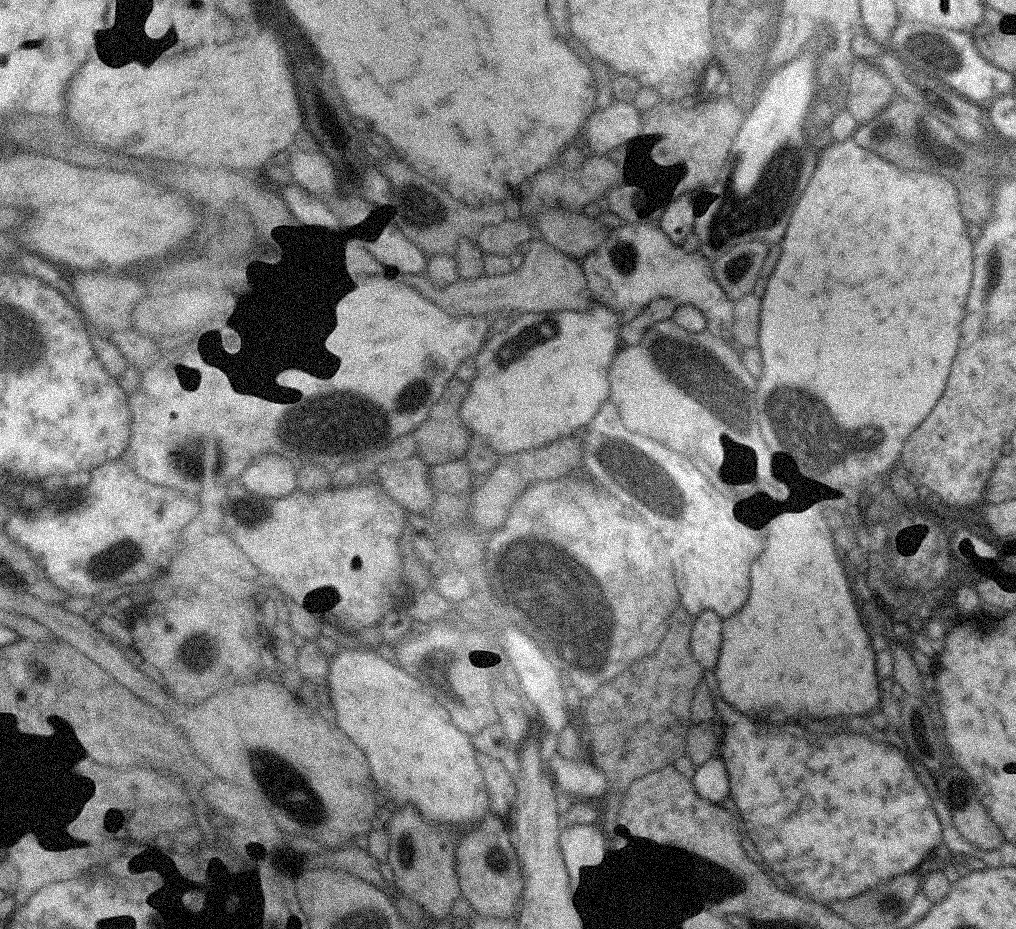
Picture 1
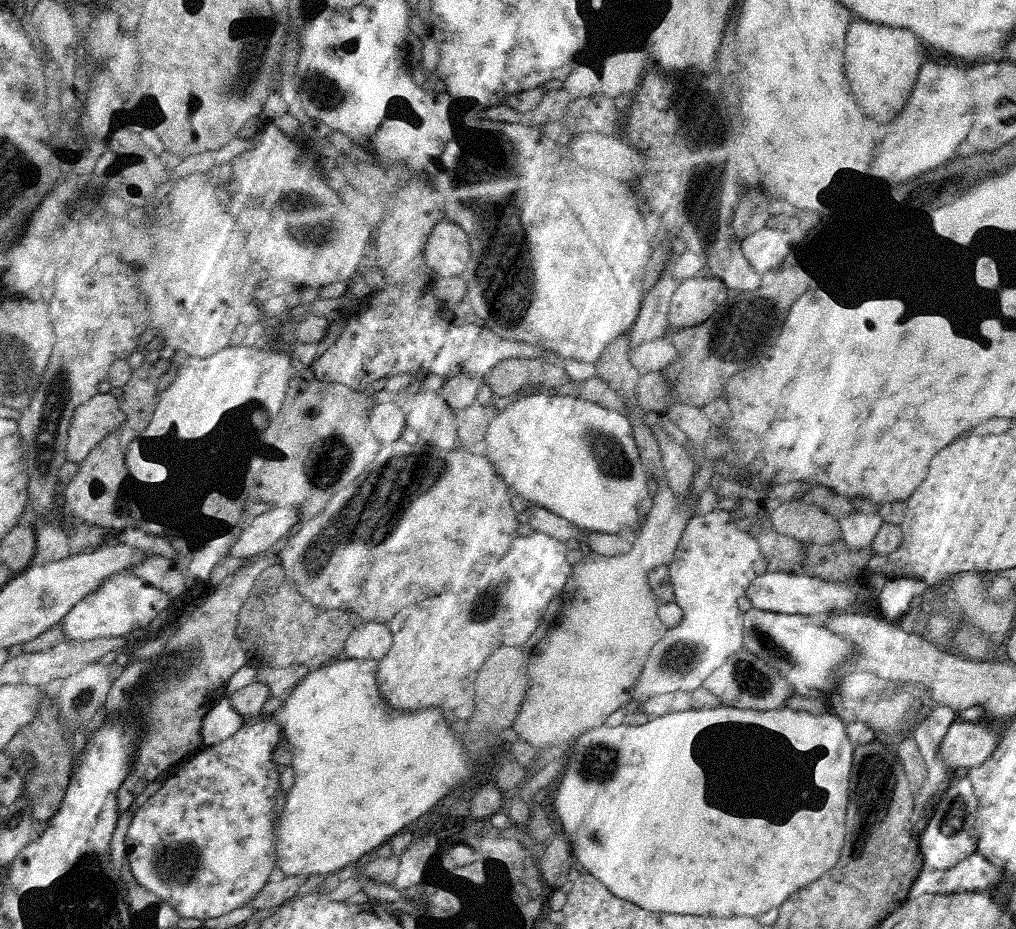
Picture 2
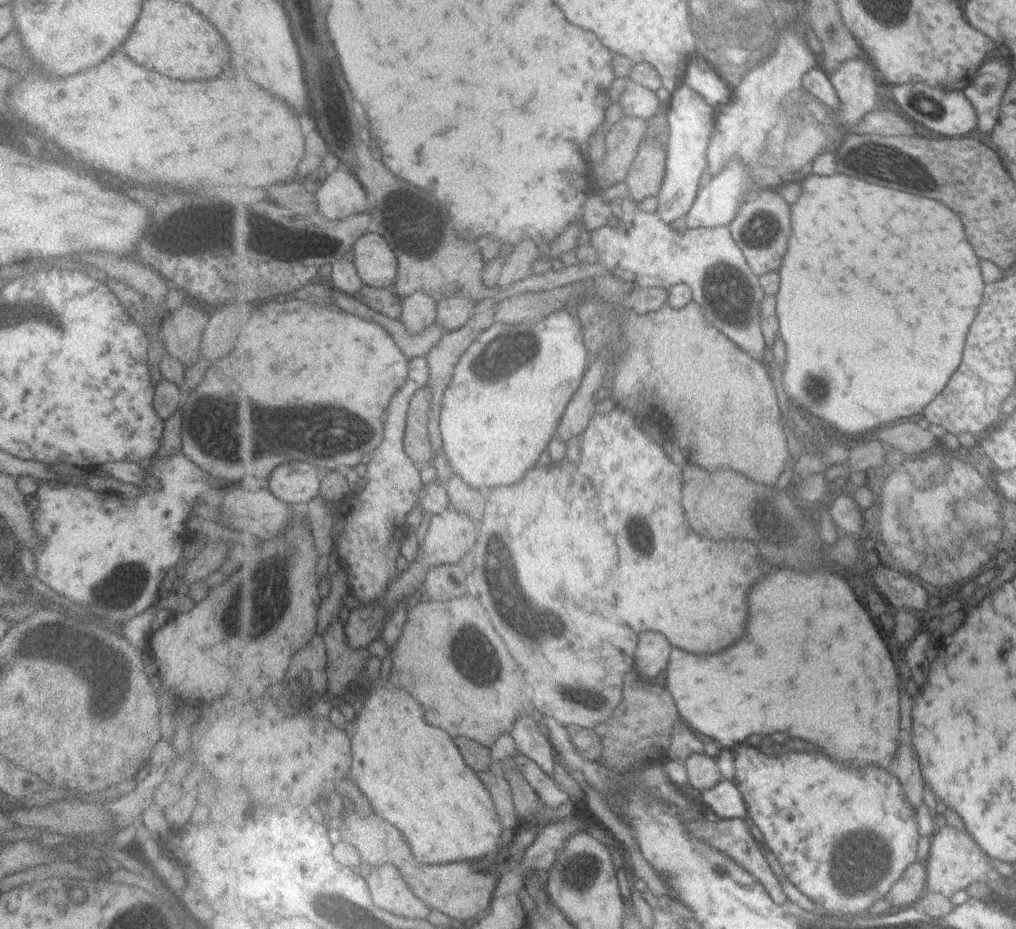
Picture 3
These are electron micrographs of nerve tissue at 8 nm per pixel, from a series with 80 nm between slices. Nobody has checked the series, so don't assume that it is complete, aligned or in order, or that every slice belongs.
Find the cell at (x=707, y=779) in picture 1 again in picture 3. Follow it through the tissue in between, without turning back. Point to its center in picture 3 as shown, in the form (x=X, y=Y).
(x=725, y=799)

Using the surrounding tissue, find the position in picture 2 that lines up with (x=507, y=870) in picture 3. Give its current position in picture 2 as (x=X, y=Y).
(x=122, y=529)

